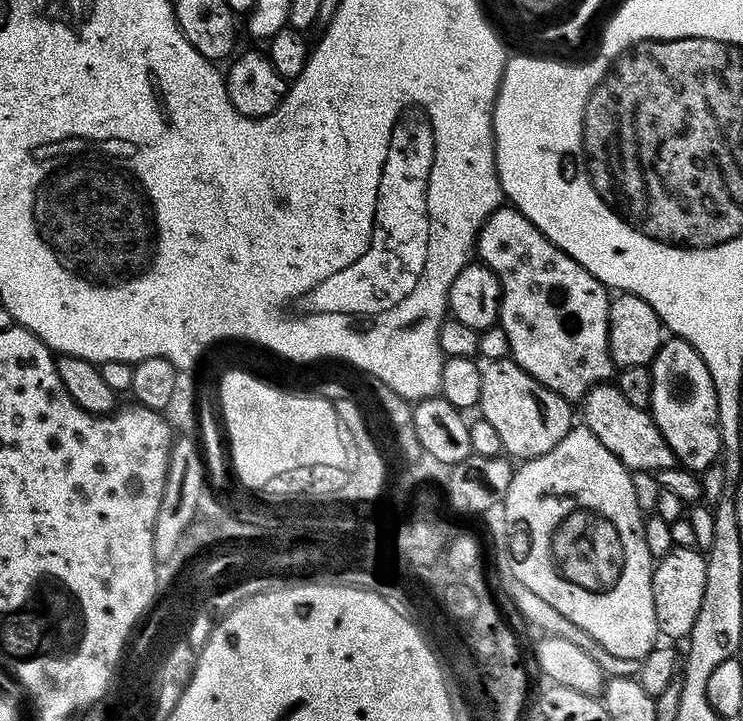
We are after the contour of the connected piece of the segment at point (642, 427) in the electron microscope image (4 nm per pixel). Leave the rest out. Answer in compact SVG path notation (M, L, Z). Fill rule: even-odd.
M615 383L599 384L591 388L583 398L582 407L583 427L589 428L594 438L598 438L598 442L602 442L602 446L606 446L606 450L610 450L614 458L618 458L618 462L626 465L629 472L655 474L667 468L677 467L674 450L670 450L666 438L662 438L662 430L658 430L658 426L652 421L651 411L648 408L630 406L630 402L622 398L622 390L617 388Z

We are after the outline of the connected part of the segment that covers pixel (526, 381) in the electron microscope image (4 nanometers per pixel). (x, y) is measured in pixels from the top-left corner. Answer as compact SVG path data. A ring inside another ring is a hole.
M515 360L487 361L480 373L482 398L478 405L479 415L490 422L490 426L494 426L504 452L509 457L520 462L538 458L554 450L554 446L558 446L558 442L562 442L562 438L566 438L566 434L574 426L573 405L526 374L526 370L522 370L522 366L518 366Z

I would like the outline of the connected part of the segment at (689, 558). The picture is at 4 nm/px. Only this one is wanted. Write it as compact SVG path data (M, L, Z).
M675 546L661 560L655 561L652 570L652 593L659 635L683 641L691 634L694 618L698 618L698 609L702 606L702 594L706 590L707 565L703 551Z

